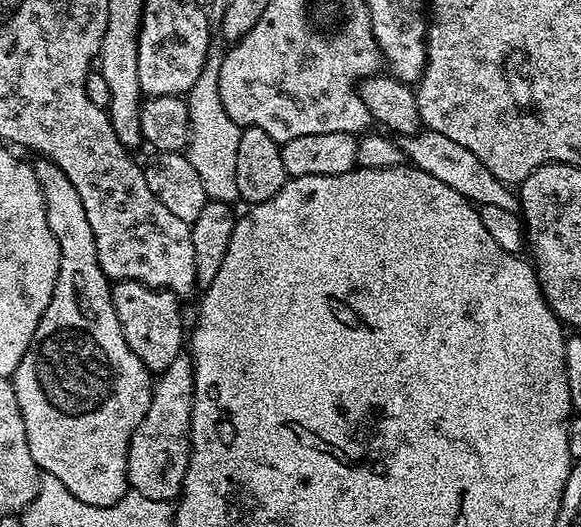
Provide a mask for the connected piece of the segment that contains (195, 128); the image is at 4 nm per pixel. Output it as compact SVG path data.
M217 56L207 57L200 71L200 79L192 86L185 98L190 112L190 139L188 156L192 167L196 167L196 175L200 175L200 183L204 183L204 191L211 201L234 203L239 200L236 191L236 147L240 147L242 129L224 111L224 103L220 99L220 67L221 60Z

